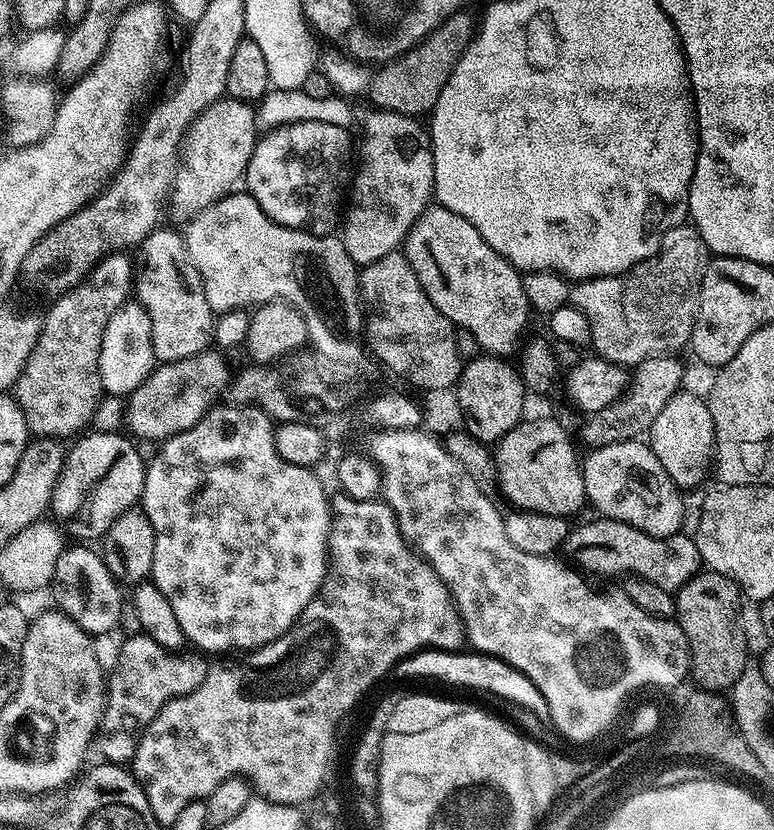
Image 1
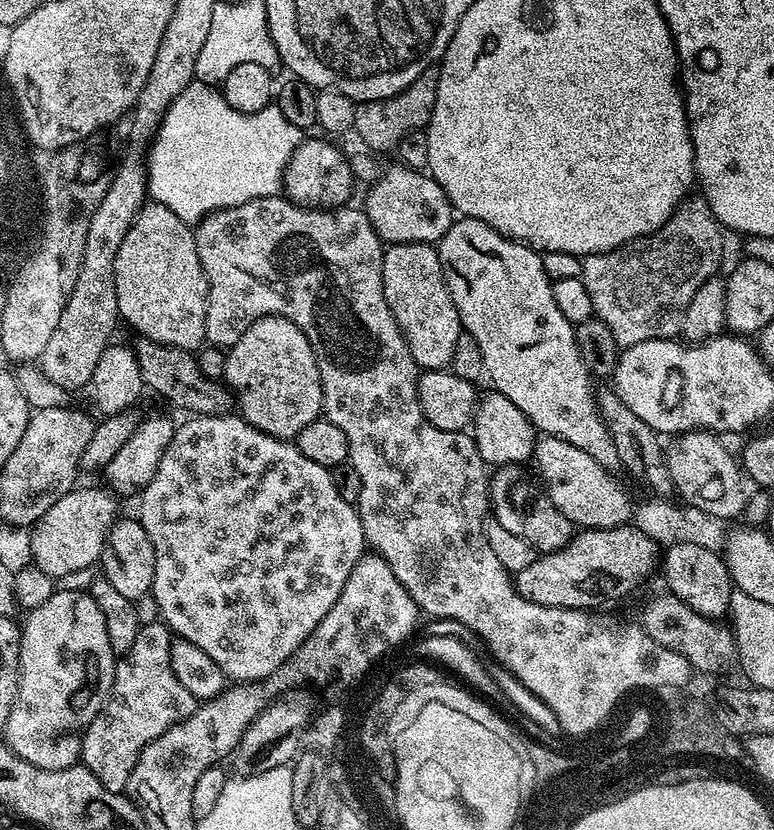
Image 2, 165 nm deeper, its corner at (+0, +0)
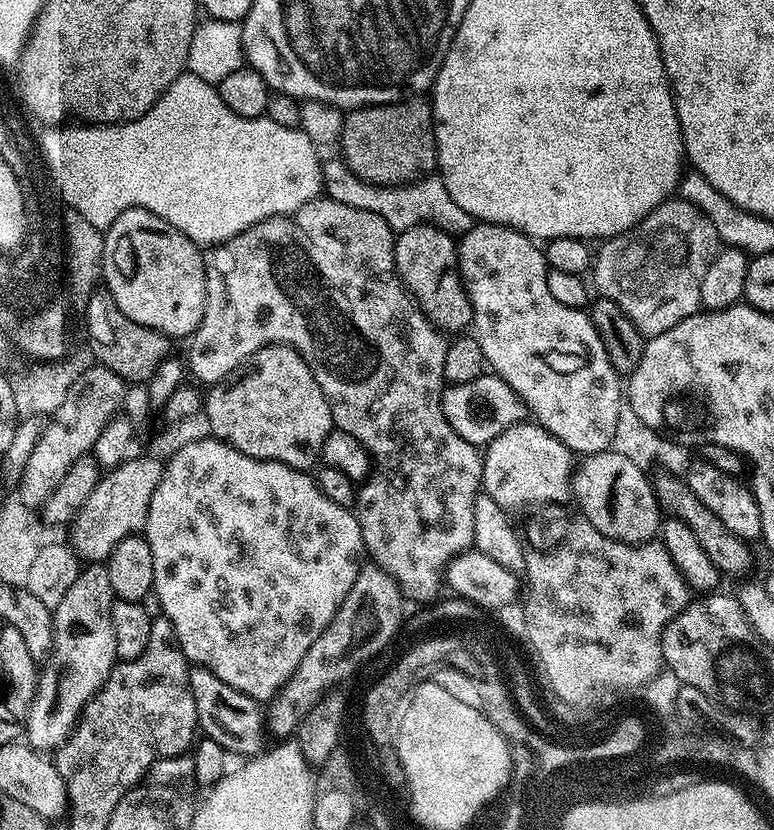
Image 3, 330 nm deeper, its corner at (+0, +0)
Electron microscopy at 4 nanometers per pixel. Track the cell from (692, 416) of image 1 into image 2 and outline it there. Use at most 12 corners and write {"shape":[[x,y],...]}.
{"shape":[[681,432],[664,461],[685,505],[731,522],[742,469],[714,432]]}

